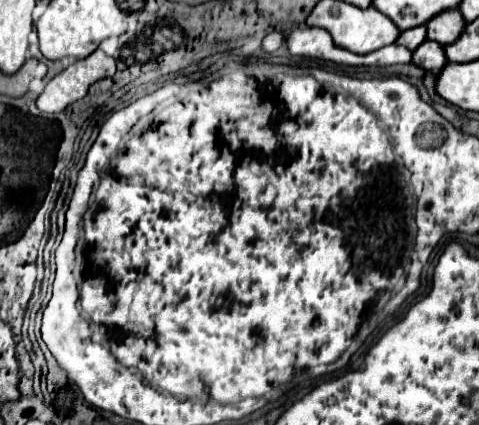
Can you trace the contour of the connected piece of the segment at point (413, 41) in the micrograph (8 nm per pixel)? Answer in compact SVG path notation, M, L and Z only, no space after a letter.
M420 25L420 27L414 27L414 29L402 31L400 39L396 43L400 43L400 45L404 45L404 47L408 47L408 49L414 51L424 41L426 41L426 25Z

